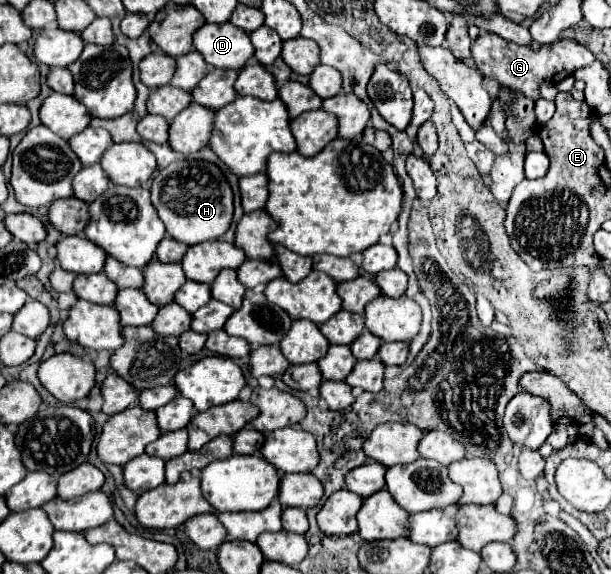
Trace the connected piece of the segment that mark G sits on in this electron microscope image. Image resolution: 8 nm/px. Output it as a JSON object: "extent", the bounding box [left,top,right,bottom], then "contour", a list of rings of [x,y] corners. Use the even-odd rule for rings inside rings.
{"extent":[471,34,595,98],"contour":[[[481,34],[471,44],[471,52],[473,52],[475,66],[483,76],[497,80],[501,86],[519,90],[529,98],[539,96],[539,86],[545,80],[553,78],[553,84],[559,84],[563,78],[571,76],[575,70],[579,70],[595,60],[593,54],[575,40],[557,40],[553,44],[541,46],[541,50],[535,52],[531,46],[519,46],[497,34]]]}

